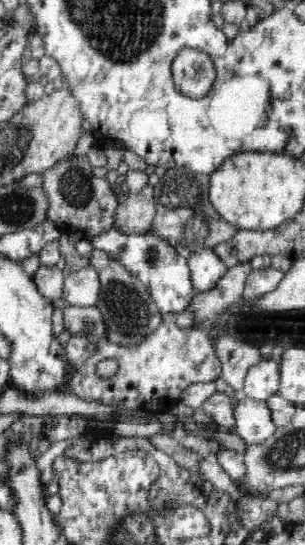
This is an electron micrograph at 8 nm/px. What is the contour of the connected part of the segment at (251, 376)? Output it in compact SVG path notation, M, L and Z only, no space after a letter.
M259 361L245 377L242 396L267 401L280 391L281 368L277 361Z

